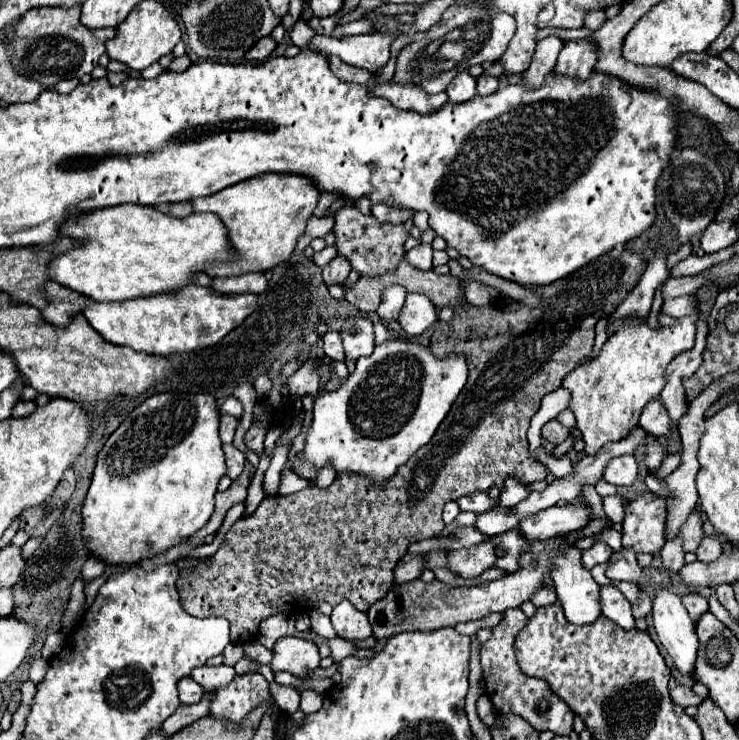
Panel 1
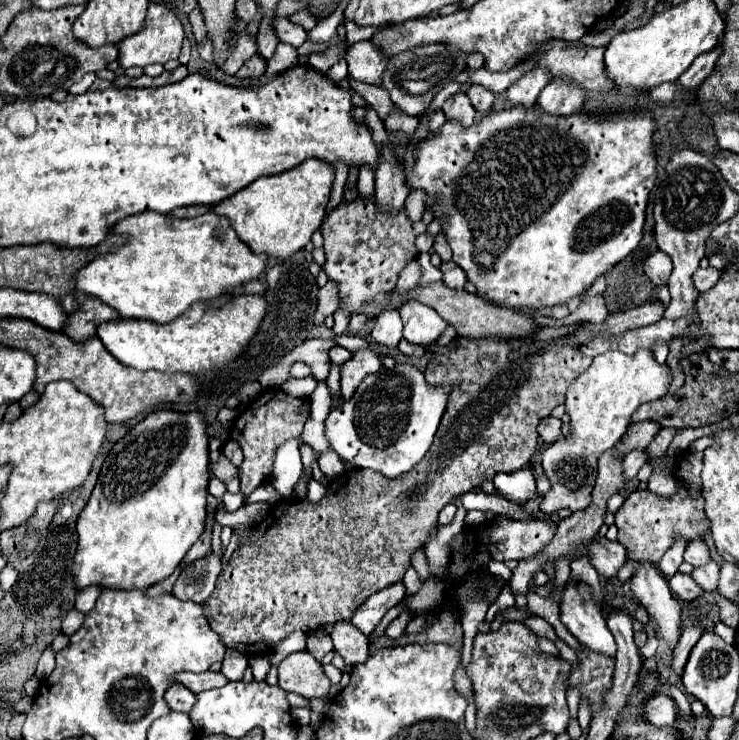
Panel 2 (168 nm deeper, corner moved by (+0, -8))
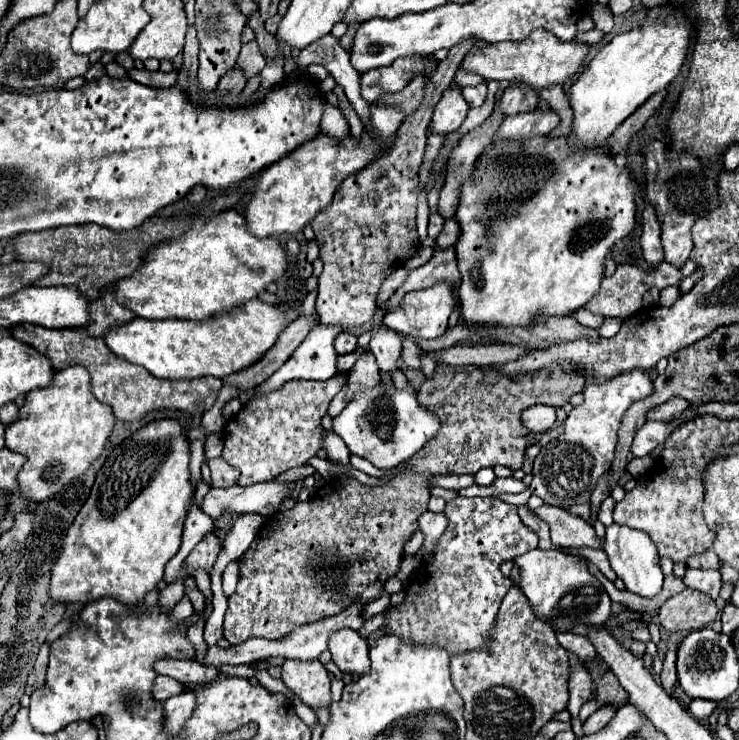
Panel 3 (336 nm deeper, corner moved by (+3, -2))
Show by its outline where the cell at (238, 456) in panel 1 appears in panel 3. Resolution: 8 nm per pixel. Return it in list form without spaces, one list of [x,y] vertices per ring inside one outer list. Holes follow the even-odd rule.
[[[212,458],[212,460],[208,460],[208,466],[212,472],[212,486],[214,488],[230,488],[238,482],[240,472],[234,466],[226,464],[224,458]]]

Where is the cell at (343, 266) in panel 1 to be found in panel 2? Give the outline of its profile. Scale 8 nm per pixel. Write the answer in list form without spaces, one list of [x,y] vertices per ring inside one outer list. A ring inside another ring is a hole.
[[[327,282],[317,294],[317,310],[315,310],[315,326],[323,324],[327,316],[331,316],[339,308],[339,296],[335,296],[335,284]]]

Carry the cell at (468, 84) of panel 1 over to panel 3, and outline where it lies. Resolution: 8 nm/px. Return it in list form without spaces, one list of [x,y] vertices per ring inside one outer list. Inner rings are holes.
[[[448,88],[434,108],[430,126],[434,132],[442,132],[442,134],[456,132],[462,126],[468,110],[470,106],[466,104],[460,88]]]

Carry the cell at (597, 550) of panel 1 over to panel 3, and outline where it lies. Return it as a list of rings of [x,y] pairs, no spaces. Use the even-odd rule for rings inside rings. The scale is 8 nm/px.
[[[530,550],[514,560],[520,568],[520,590],[532,602],[534,612],[548,622],[556,632],[566,632],[576,624],[604,624],[610,616],[610,596],[604,586],[590,574],[588,562],[580,556],[570,556],[560,550]]]

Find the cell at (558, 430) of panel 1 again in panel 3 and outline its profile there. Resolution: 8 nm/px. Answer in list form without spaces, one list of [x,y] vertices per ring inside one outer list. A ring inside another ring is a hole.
[[[530,406],[522,412],[522,424],[530,432],[546,432],[556,422],[556,410],[552,406]]]

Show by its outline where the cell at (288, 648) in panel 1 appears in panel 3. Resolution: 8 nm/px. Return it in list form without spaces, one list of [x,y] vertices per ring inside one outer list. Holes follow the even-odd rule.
[[[284,660],[282,682],[306,706],[330,706],[330,676],[320,660]]]

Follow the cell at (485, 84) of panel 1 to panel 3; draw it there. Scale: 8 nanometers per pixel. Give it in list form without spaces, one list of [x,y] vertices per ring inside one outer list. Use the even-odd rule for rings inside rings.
[[[480,82],[480,84],[476,84],[476,86],[464,86],[464,88],[462,88],[462,96],[466,98],[466,102],[468,102],[472,108],[482,106],[482,102],[484,102],[484,98],[486,98],[486,92],[488,92],[486,82]]]

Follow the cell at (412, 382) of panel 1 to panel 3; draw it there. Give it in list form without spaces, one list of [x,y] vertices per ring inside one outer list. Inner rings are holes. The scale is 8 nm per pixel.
[[[382,380],[374,388],[356,394],[356,398],[352,398],[352,402],[348,402],[348,406],[332,420],[332,430],[346,442],[350,452],[382,470],[394,468],[414,456],[436,436],[438,426],[436,414],[418,404],[416,390],[410,382],[404,390],[396,390],[394,384]]]

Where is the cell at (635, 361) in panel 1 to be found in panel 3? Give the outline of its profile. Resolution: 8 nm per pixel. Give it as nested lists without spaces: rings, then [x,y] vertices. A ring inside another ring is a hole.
[[[634,368],[630,372],[622,372],[606,382],[596,382],[590,378],[582,390],[584,402],[576,406],[564,424],[564,434],[552,440],[534,460],[534,480],[530,484],[530,492],[540,496],[550,506],[576,506],[590,502],[590,496],[596,488],[598,478],[610,470],[614,448],[616,448],[616,430],[626,408],[650,396],[654,390],[654,382],[650,380],[648,372]]]

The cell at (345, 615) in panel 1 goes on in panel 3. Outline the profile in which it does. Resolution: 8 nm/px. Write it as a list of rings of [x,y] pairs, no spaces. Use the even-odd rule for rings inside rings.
[[[342,628],[334,632],[328,640],[328,648],[332,652],[332,660],[342,672],[366,674],[370,670],[366,638],[362,638],[356,630]]]

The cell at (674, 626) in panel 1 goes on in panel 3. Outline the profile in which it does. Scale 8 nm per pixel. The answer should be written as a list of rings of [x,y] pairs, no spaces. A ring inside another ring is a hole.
[[[612,524],[612,526],[606,528],[606,538],[604,540],[606,540],[604,552],[608,554],[610,566],[618,574],[618,578],[626,584],[626,590],[630,590],[638,596],[644,596],[644,598],[652,598],[652,596],[660,594],[664,574],[662,574],[660,564],[658,564],[660,558],[658,558],[656,546],[650,542],[648,534],[644,534],[640,530],[634,530],[634,528],[628,528],[628,526]]]

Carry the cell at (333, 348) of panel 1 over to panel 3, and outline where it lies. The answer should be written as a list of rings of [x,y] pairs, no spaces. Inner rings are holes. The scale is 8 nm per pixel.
[[[342,332],[336,340],[334,340],[334,348],[338,354],[350,354],[356,350],[356,336]]]

